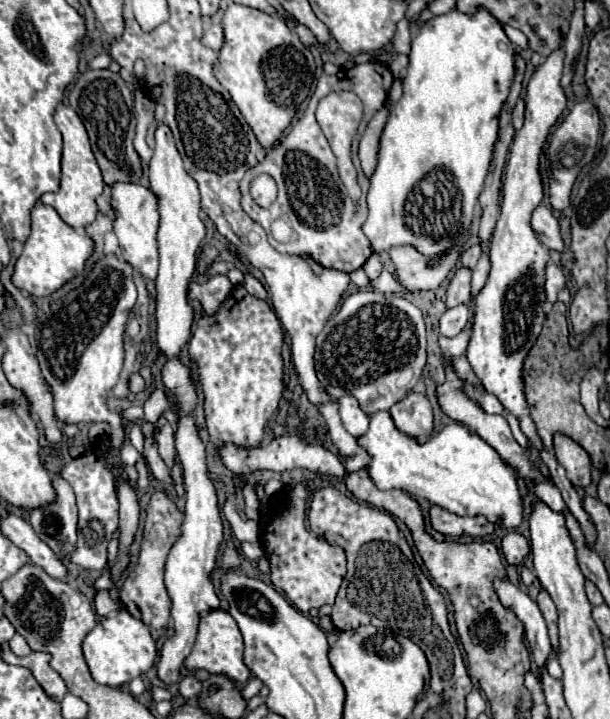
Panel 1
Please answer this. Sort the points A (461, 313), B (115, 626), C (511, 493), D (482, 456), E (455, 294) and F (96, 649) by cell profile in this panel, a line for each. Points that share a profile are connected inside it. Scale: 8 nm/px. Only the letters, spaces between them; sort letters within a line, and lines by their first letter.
A
B F
C D
E

